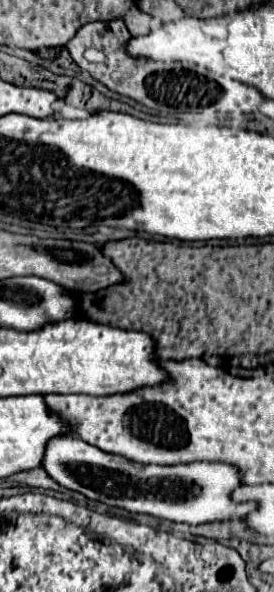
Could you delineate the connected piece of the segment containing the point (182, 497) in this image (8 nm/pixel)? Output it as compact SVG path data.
M63 435L61 439L49 441L43 469L59 485L79 491L93 501L101 501L131 513L147 513L175 523L203 525L233 519L243 521L251 511L257 509L257 503L253 501L237 503L231 499L231 493L241 487L243 481L239 467L227 463L193 461L187 465L135 465L133 461L105 453L75 435Z

